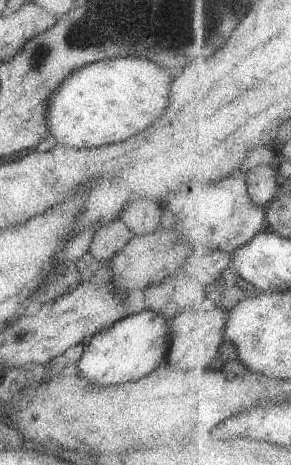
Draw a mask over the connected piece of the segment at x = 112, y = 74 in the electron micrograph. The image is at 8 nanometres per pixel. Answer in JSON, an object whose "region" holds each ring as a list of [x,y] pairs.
{"region":[[[103,59],[69,73],[55,88],[47,106],[47,128],[58,143],[98,147],[124,141],[146,129],[168,105],[170,75],[148,59]]]}

